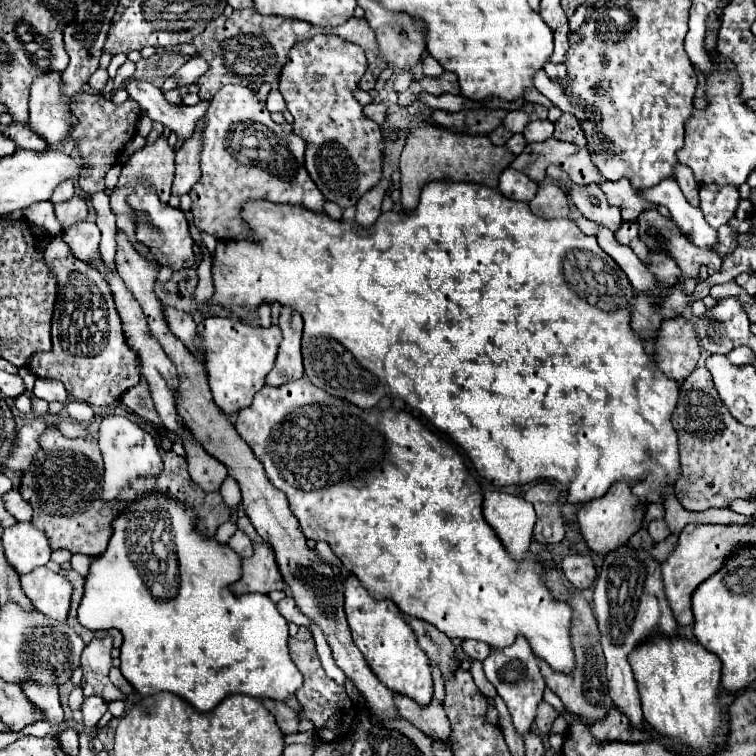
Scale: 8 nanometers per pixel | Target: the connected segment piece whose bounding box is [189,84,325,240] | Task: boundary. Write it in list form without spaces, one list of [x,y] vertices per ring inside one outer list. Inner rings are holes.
[[[227,84],[223,86],[209,102],[209,108],[203,116],[203,132],[201,132],[203,148],[201,148],[201,180],[189,192],[193,200],[193,222],[199,230],[215,236],[217,240],[251,240],[251,232],[241,218],[241,206],[249,200],[269,200],[273,204],[297,204],[305,206],[311,212],[323,212],[325,198],[311,180],[309,172],[303,164],[305,140],[297,138],[297,134],[283,134],[281,126],[271,120],[269,110],[257,102],[255,90]]]

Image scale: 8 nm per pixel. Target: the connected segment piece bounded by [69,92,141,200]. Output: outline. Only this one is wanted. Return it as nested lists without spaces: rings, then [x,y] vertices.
[[[81,92],[81,96],[77,96],[77,100],[73,100],[73,104],[69,104],[69,108],[79,120],[79,124],[71,130],[71,138],[77,140],[79,154],[89,156],[89,160],[93,160],[93,168],[89,168],[89,172],[85,172],[85,176],[81,176],[81,180],[79,180],[81,196],[85,200],[89,200],[95,192],[105,190],[103,178],[105,178],[107,170],[117,162],[125,144],[131,142],[131,138],[135,136],[135,126],[137,126],[137,120],[141,118],[141,110],[139,110],[139,104],[135,104],[133,100],[115,104],[113,100],[105,100],[99,94],[93,96],[93,94],[85,94],[85,92]]]

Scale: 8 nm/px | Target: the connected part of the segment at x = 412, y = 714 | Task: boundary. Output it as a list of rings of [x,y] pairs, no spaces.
[[[395,694],[395,704],[399,708],[399,714],[405,720],[409,720],[415,728],[419,728],[423,734],[431,736],[433,740],[449,740],[451,726],[441,704],[431,700],[429,706],[421,708],[417,702],[409,700],[407,696],[397,696],[397,694]]]

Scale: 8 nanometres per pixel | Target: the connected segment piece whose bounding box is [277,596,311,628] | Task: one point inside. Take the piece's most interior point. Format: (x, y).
(287, 607)

